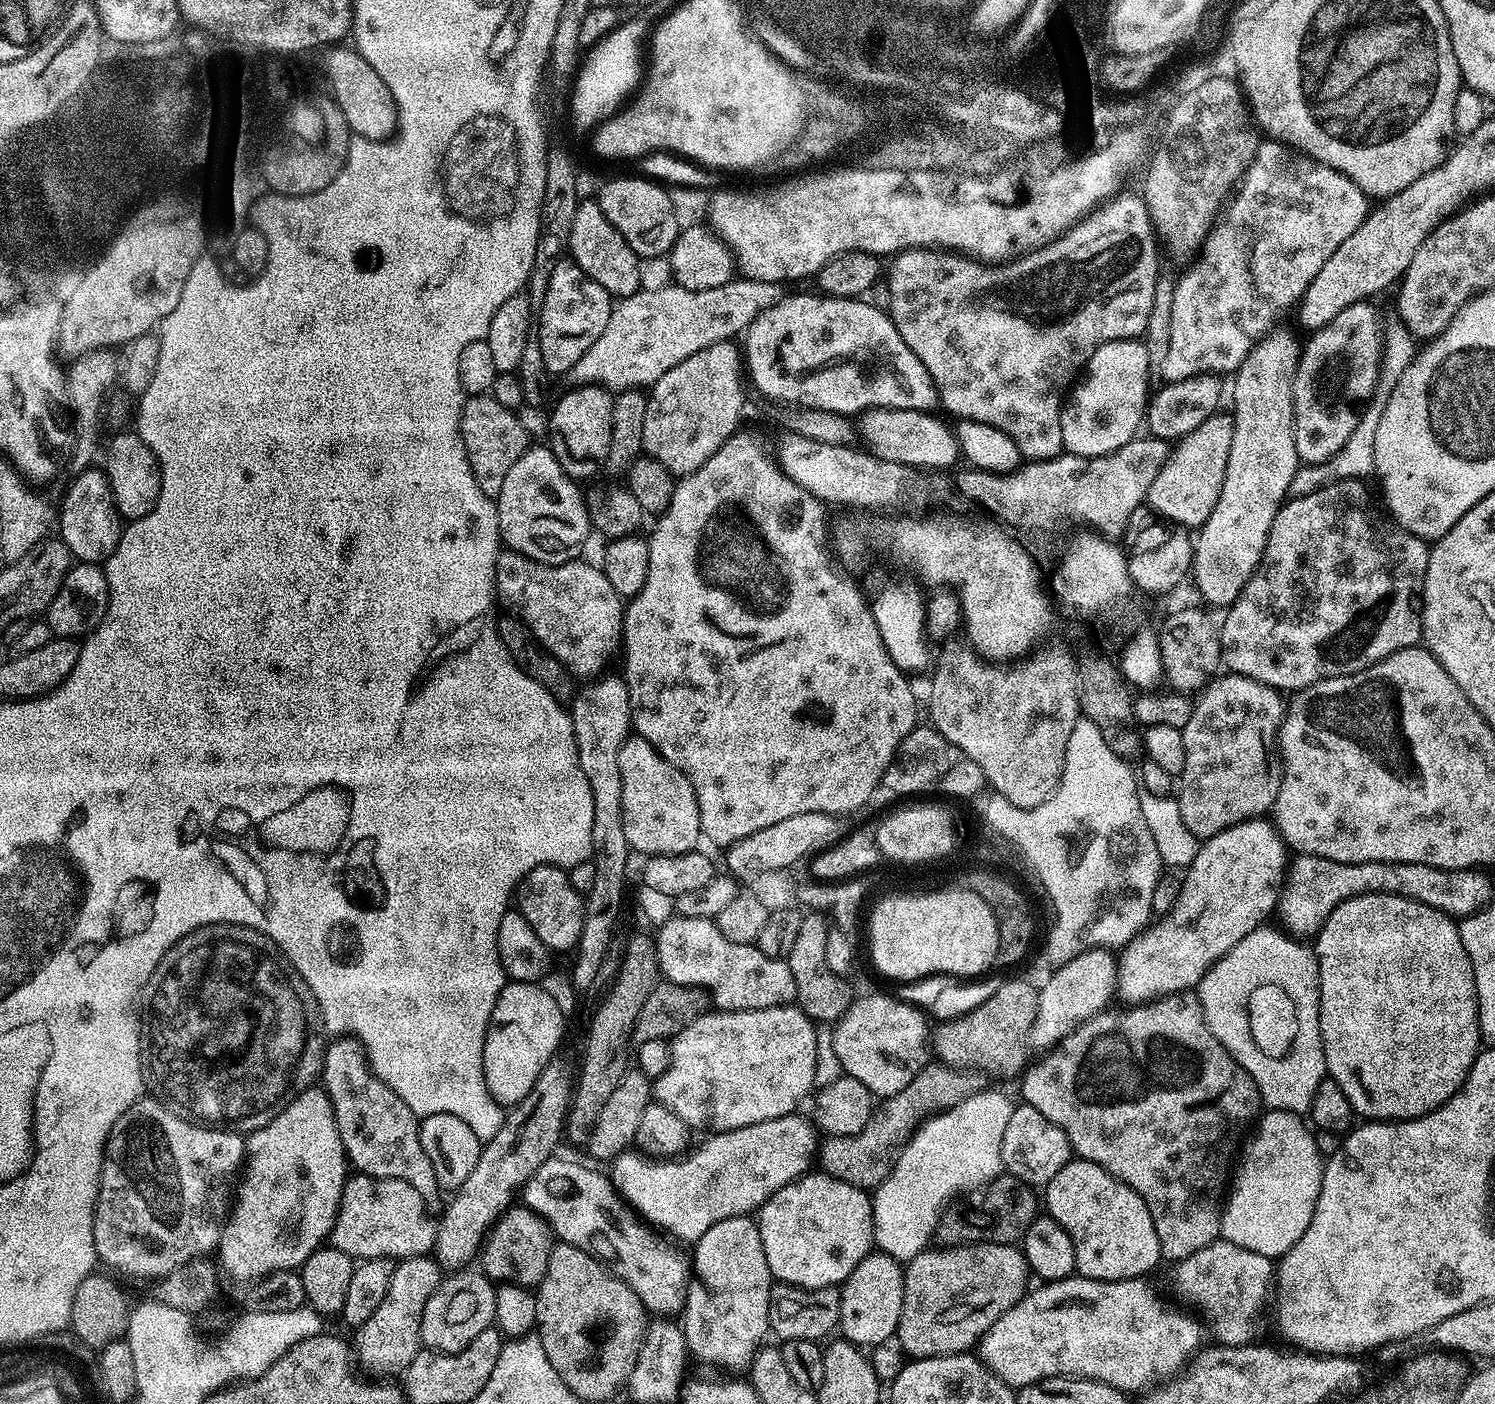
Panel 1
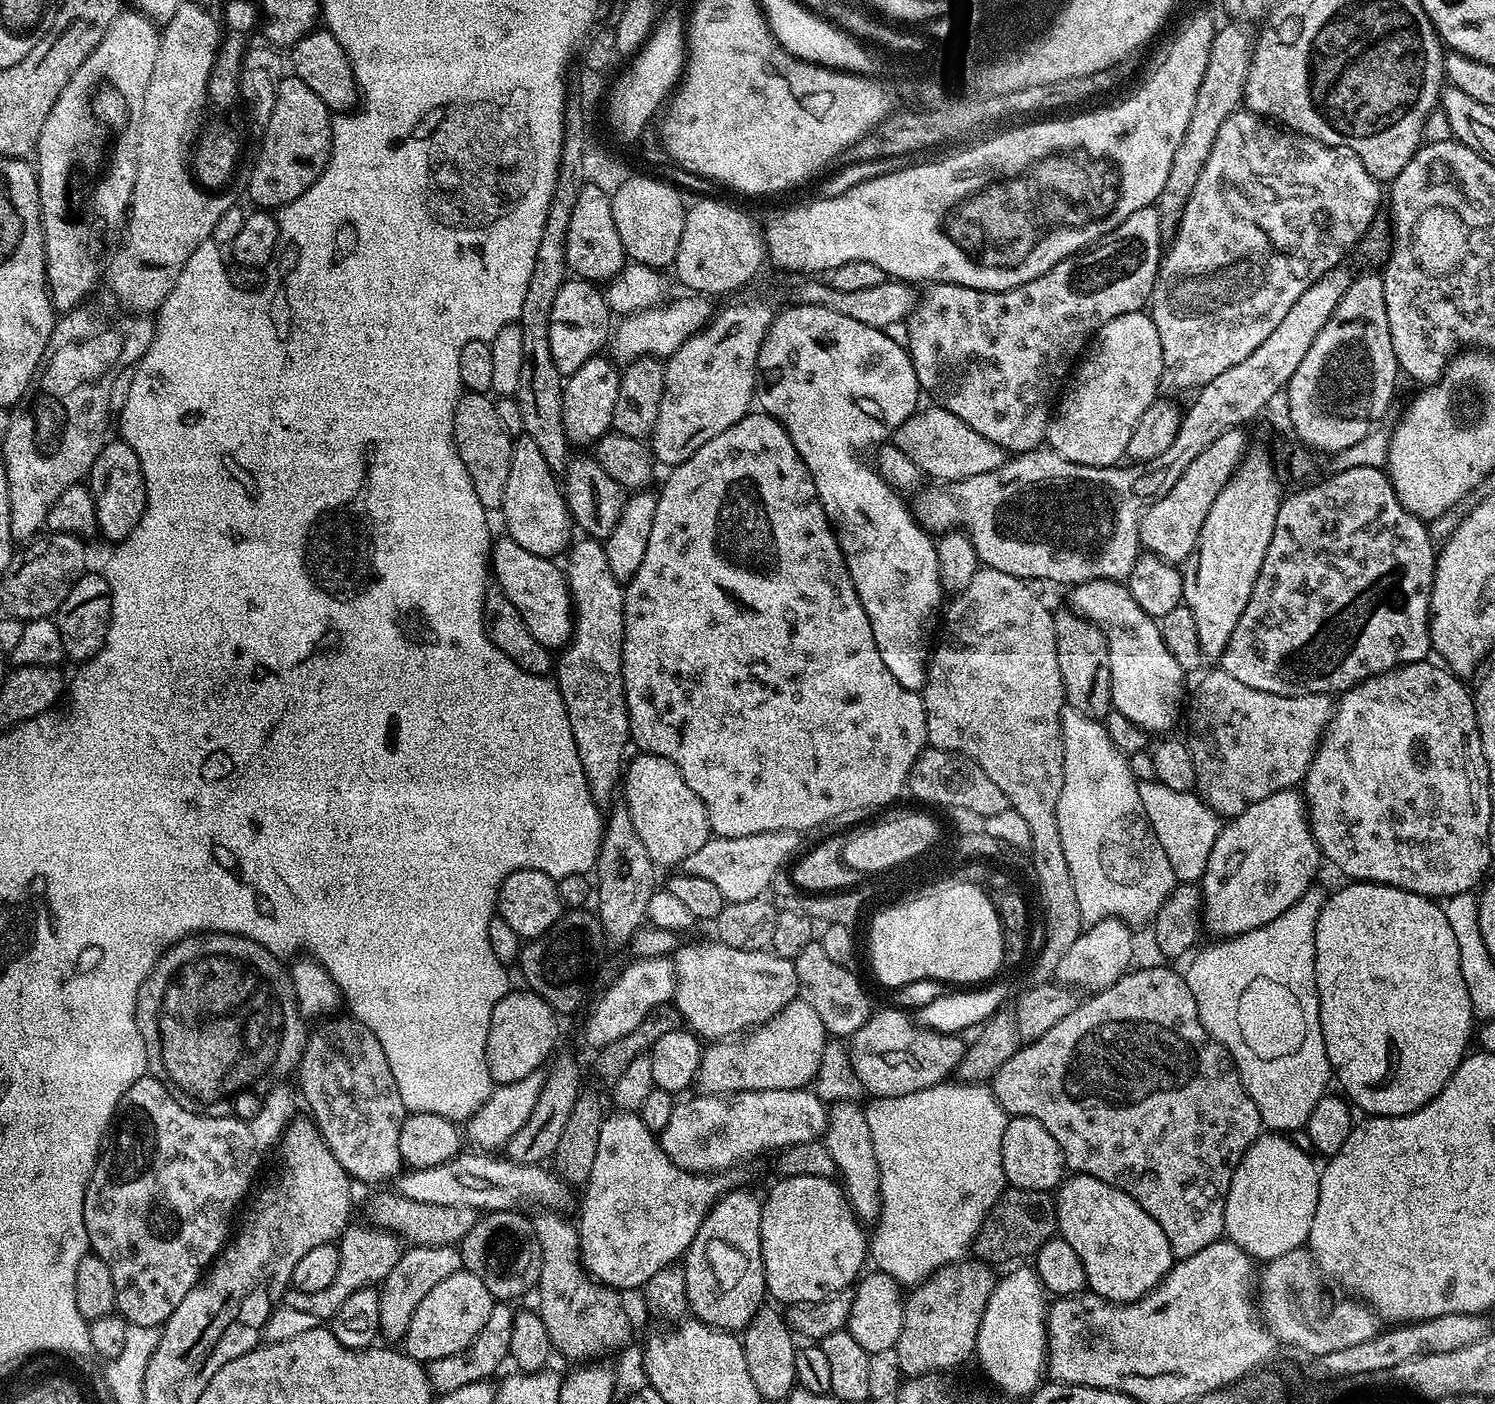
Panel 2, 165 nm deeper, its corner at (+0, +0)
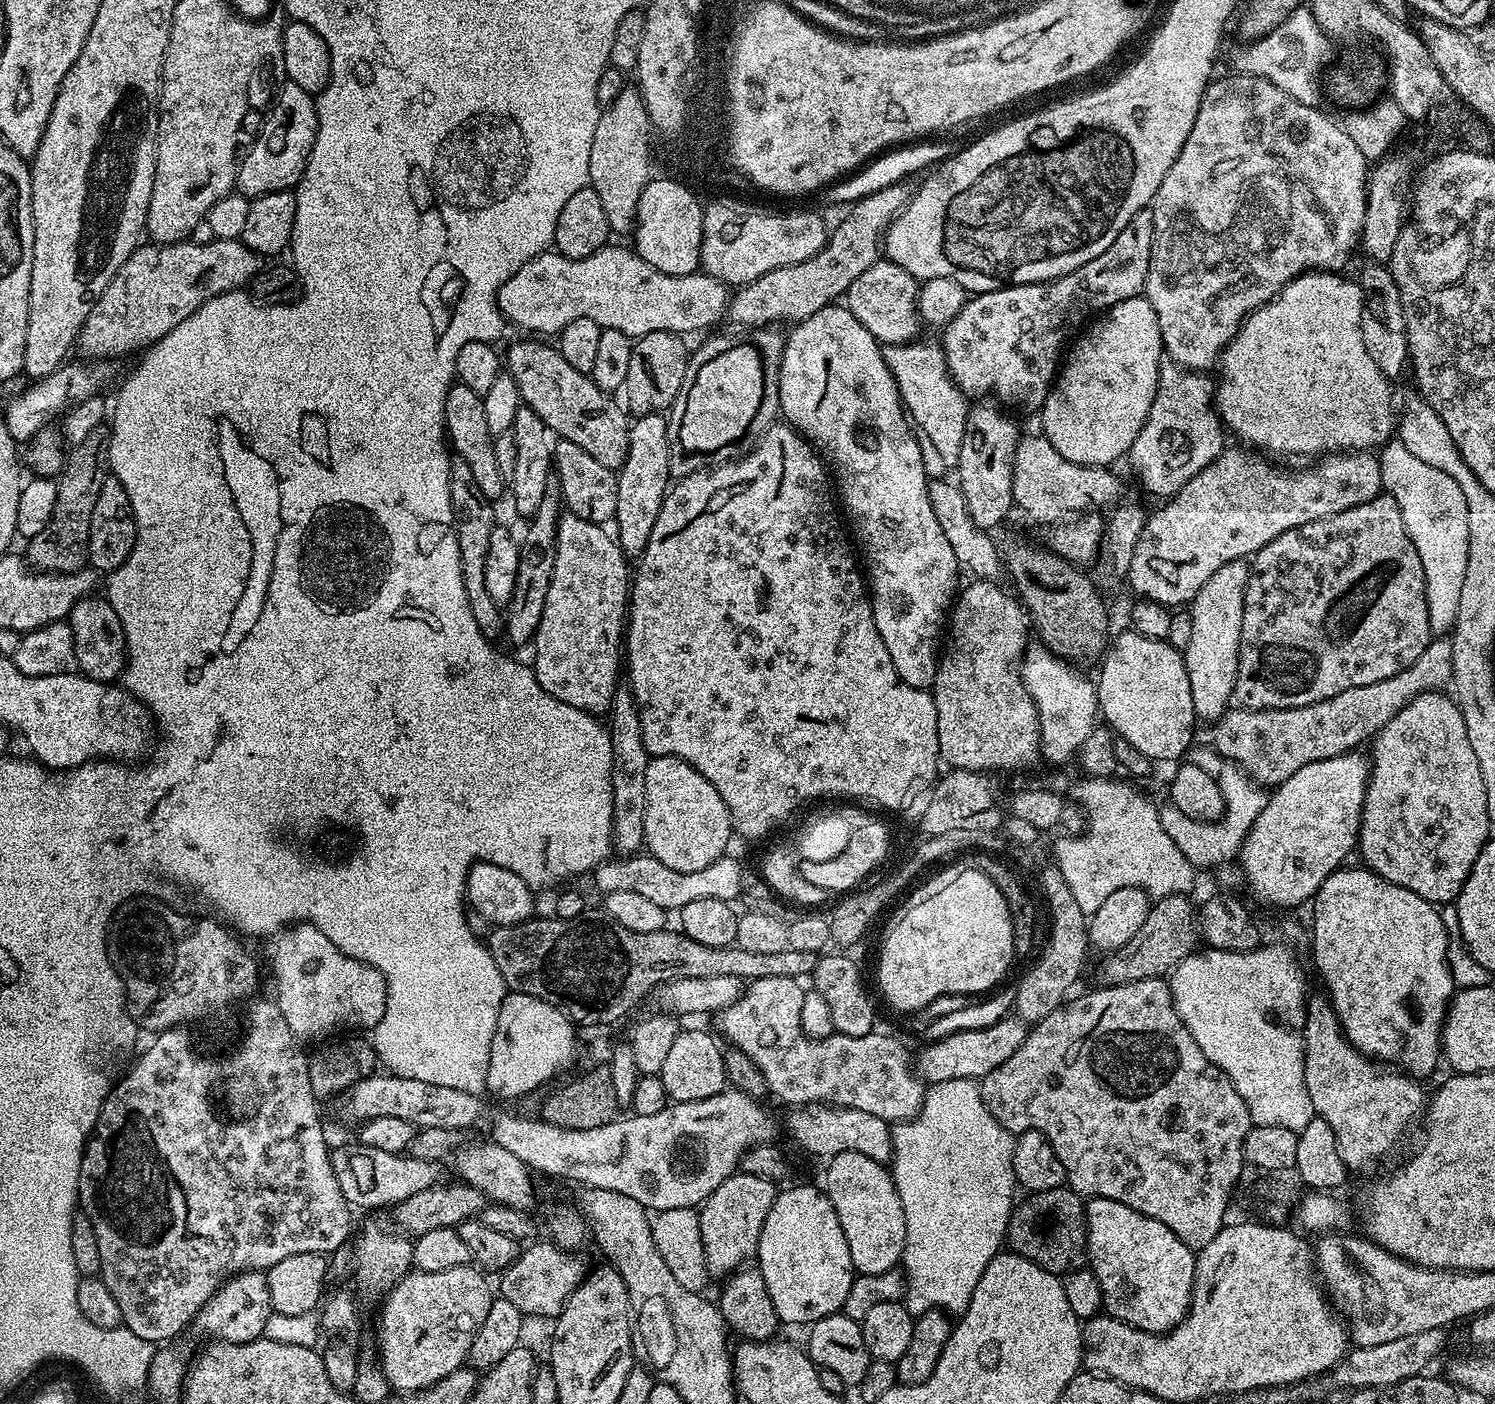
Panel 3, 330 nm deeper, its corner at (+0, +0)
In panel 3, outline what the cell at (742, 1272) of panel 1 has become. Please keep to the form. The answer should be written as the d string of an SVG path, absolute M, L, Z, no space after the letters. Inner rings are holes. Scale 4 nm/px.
M739 1170L710 1194L700 1205L700 1225L702 1226L702 1250L706 1252L706 1266L709 1277L727 1278L738 1268L745 1267L748 1259L756 1256L756 1247L760 1244L762 1226L770 1206L774 1206L778 1188L766 1178L754 1178Z

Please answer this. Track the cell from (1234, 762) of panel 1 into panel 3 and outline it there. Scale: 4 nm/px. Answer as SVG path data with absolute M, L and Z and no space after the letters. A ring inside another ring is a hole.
M1434 638L1426 646L1422 654L1406 670L1394 674L1394 678L1382 678L1382 682L1370 682L1370 686L1354 686L1350 690L1342 690L1342 694L1334 694L1334 698L1326 698L1322 702L1314 702L1297 708L1267 708L1266 710L1250 710L1239 706L1229 707L1228 711L1215 721L1210 744L1225 761L1237 764L1261 786L1275 786L1286 782L1302 766L1319 760L1329 760L1335 756L1359 749L1360 743L1371 741L1377 732L1398 714L1416 696L1424 692L1439 692L1447 689L1452 683L1454 670L1454 654L1452 641L1448 638Z

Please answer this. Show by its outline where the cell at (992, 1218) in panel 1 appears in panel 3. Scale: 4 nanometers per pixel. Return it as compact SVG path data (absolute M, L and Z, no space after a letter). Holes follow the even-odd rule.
M1063 1187L1034 1192L1013 1207L1008 1220L1006 1244L1022 1258L1033 1260L1048 1272L1063 1274L1085 1267L1088 1254L1088 1227L1084 1213L1085 1201L1073 1188Z

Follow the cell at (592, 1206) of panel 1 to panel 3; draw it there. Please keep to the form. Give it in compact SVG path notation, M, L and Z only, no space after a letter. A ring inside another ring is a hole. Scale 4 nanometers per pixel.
M359 1142L333 1147L330 1155L334 1178L338 1178L338 1186L349 1205L355 1207L357 1204L360 1208L372 1208L368 1210L384 1210L387 1204L398 1206L406 1198L418 1194L418 1190L426 1190L438 1182L437 1165L431 1160L398 1152L386 1154L386 1150L374 1150L374 1146Z

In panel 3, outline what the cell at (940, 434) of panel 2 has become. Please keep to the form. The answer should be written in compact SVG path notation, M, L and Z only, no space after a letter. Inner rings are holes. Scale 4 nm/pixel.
M1025 435L1012 459L1012 503L1017 509L1028 512L1030 519L1047 526L1056 526L1069 518L1100 510L1096 508L1108 510L1122 496L1120 480L1112 471L1108 466L1095 468L1070 462L1050 446L1044 435Z

